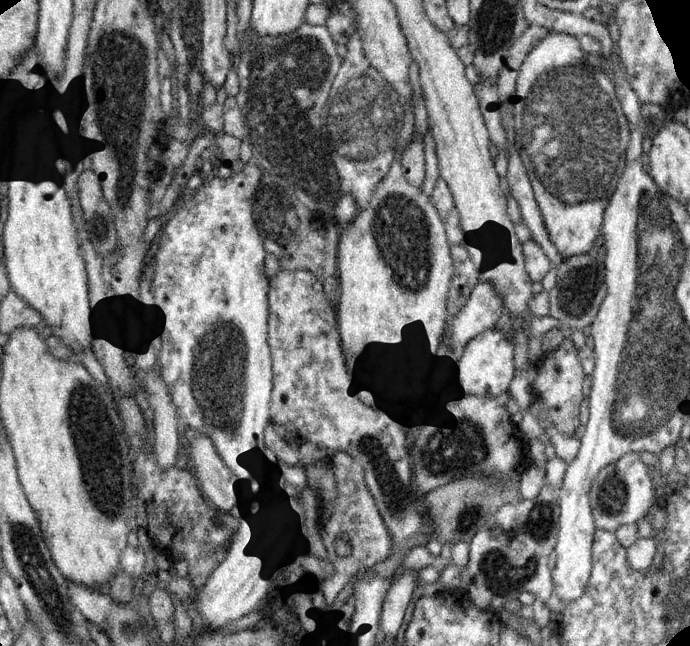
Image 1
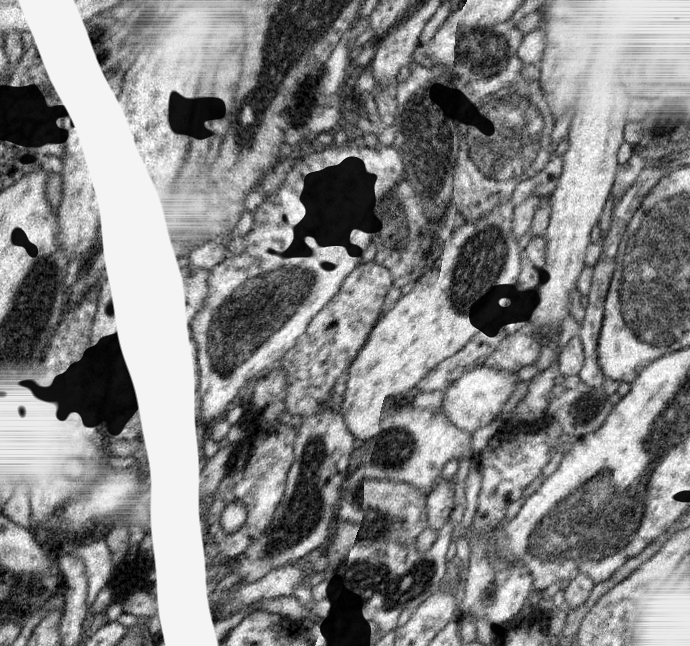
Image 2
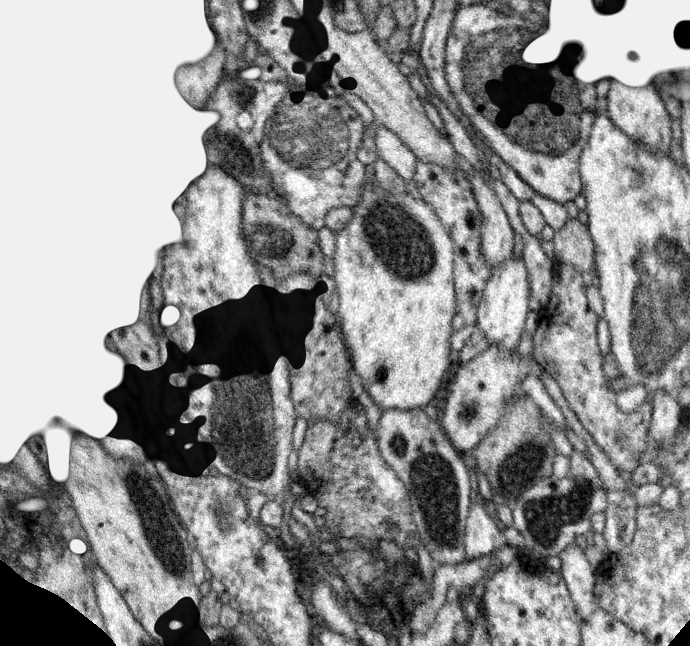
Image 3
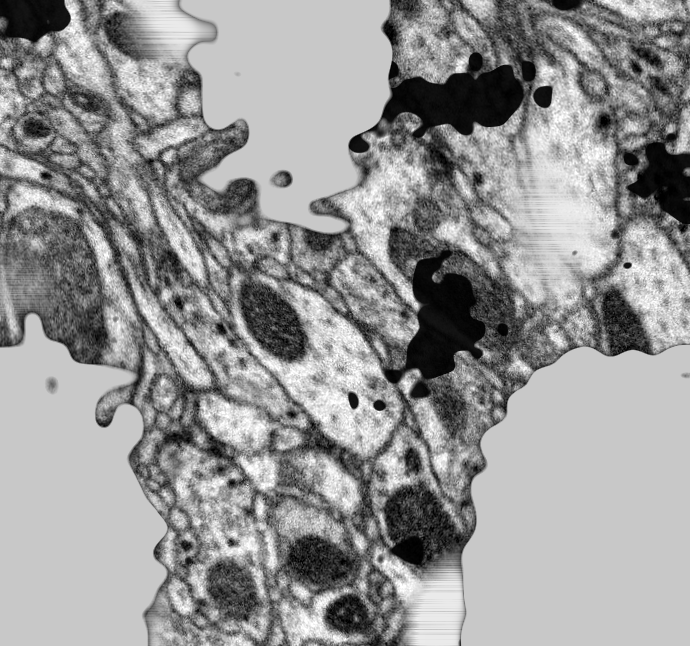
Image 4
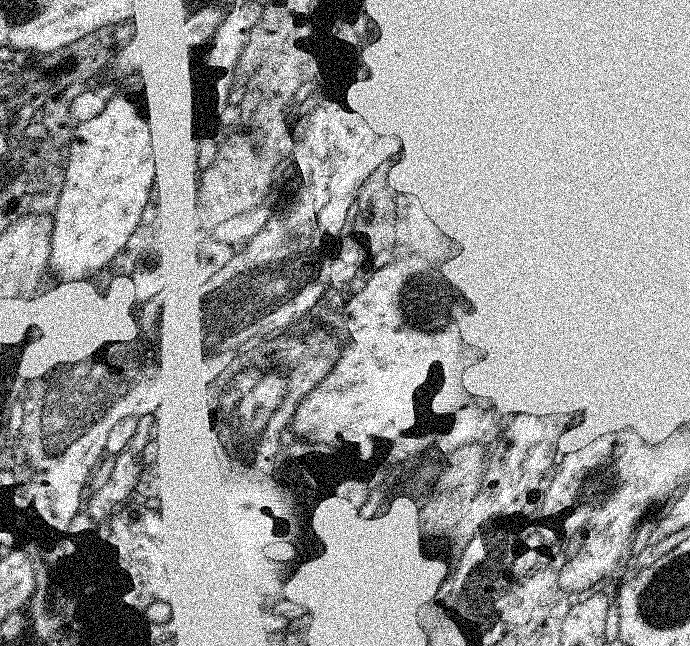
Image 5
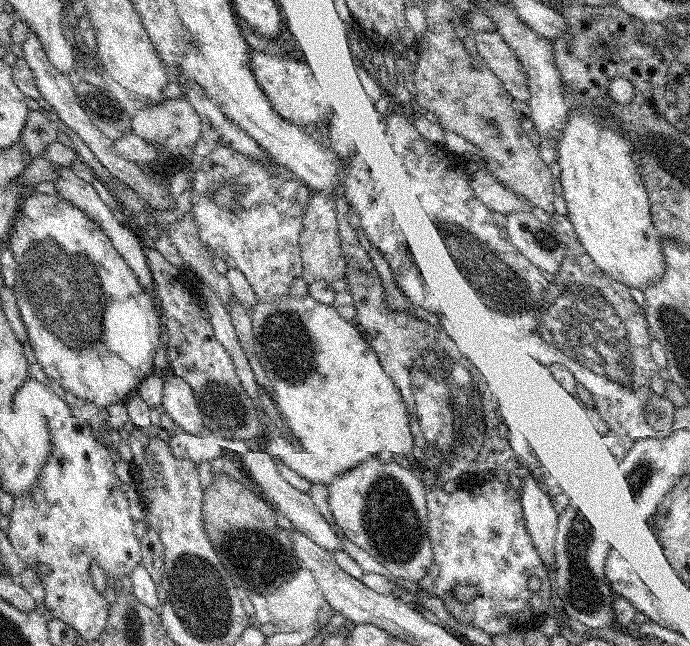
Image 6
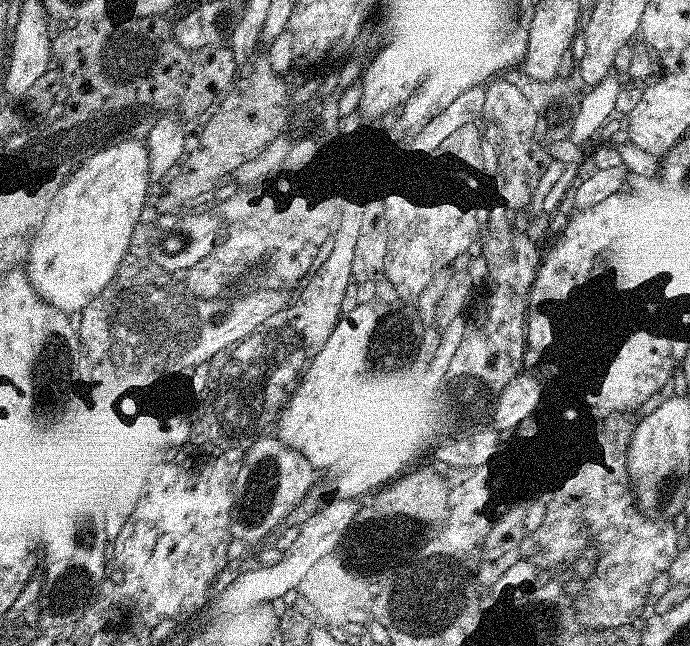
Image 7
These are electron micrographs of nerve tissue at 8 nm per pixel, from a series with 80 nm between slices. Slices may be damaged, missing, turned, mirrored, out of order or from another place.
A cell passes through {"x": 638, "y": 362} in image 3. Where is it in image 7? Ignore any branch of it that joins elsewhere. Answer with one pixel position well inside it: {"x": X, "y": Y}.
{"x": 595, "y": 506}

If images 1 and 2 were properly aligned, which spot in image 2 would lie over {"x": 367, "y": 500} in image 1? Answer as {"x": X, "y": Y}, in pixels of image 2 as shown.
{"x": 281, "y": 491}

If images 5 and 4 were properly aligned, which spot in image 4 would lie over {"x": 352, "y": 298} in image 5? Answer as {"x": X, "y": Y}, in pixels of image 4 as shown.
{"x": 353, "y": 322}

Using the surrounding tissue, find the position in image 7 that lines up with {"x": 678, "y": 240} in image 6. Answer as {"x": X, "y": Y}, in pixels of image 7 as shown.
{"x": 18, "y": 244}

